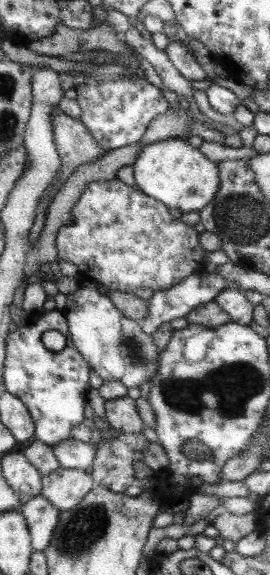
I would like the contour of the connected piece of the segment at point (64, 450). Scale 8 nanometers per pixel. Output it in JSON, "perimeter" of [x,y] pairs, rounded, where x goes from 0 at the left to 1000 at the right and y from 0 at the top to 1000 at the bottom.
{"perimeter":[[[274,763],[211,769],[185,779],[219,810],[322,821],[330,814],[337,814],[356,786],[352,779],[330,770],[296,769]]]}

